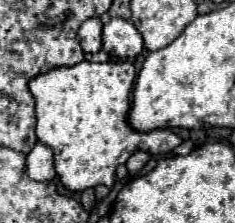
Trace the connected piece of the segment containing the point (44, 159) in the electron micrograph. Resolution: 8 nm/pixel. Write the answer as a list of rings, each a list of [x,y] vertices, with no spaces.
[[[40,141],[28,153],[26,165],[28,165],[28,175],[34,181],[50,181],[50,179],[58,177],[58,173],[54,169],[54,151]]]

